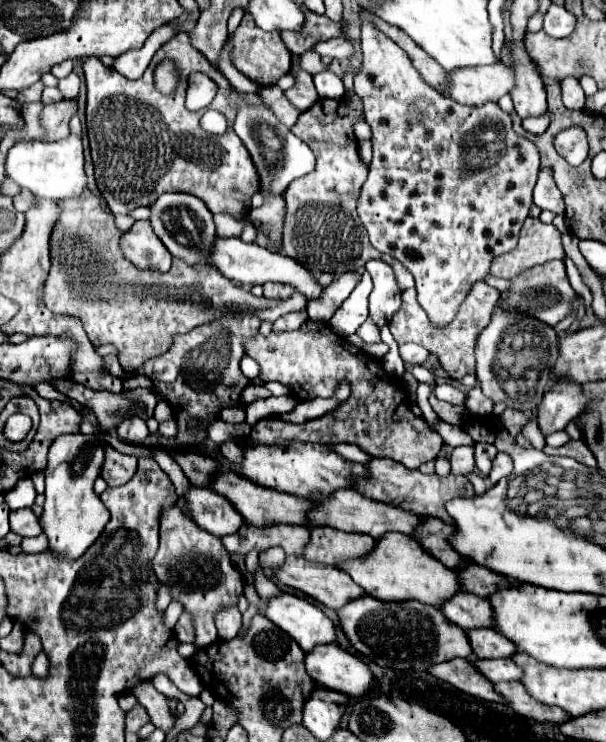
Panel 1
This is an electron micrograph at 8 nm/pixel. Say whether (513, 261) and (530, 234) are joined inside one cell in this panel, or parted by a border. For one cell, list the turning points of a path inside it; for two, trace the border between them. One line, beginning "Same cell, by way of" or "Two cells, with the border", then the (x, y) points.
Same cell, by way of (521, 249)

